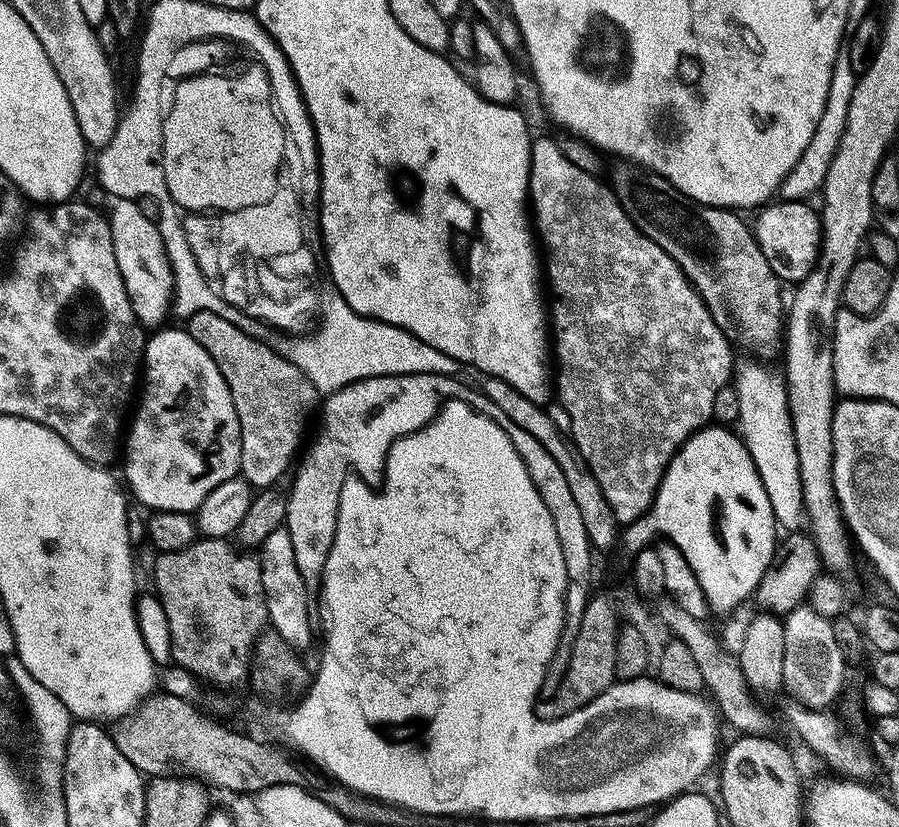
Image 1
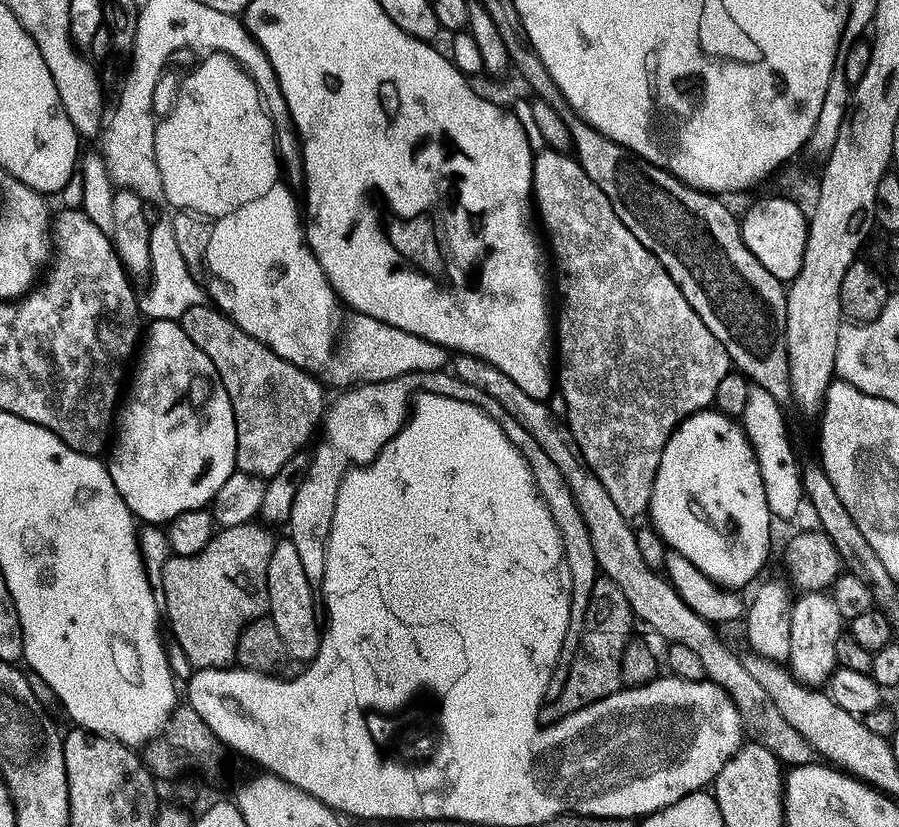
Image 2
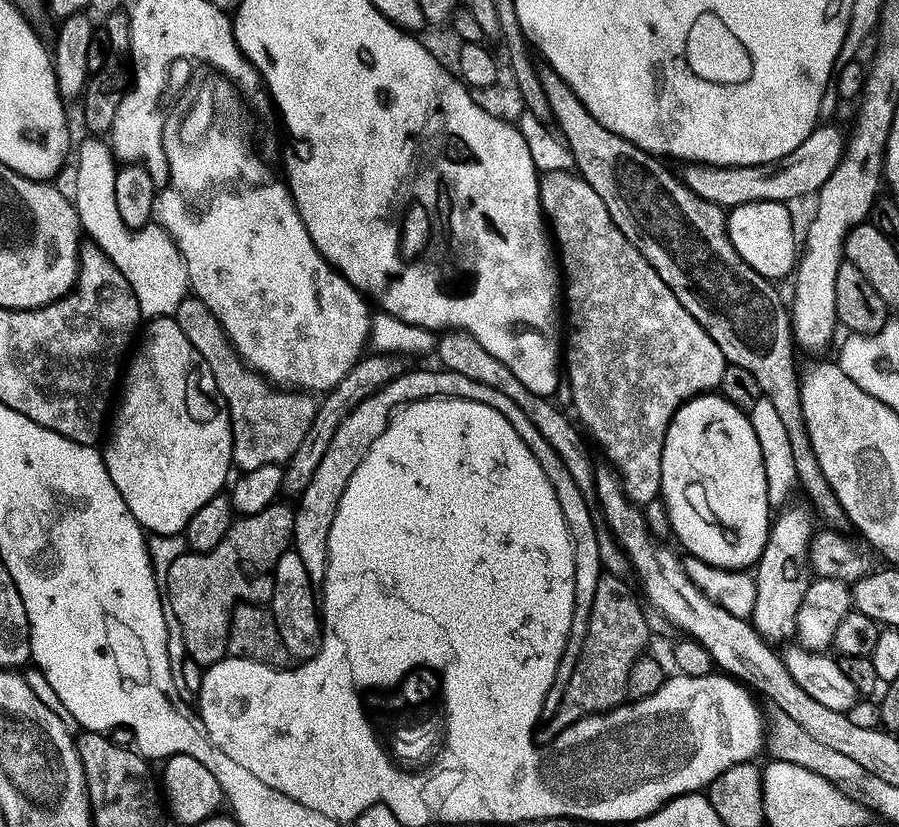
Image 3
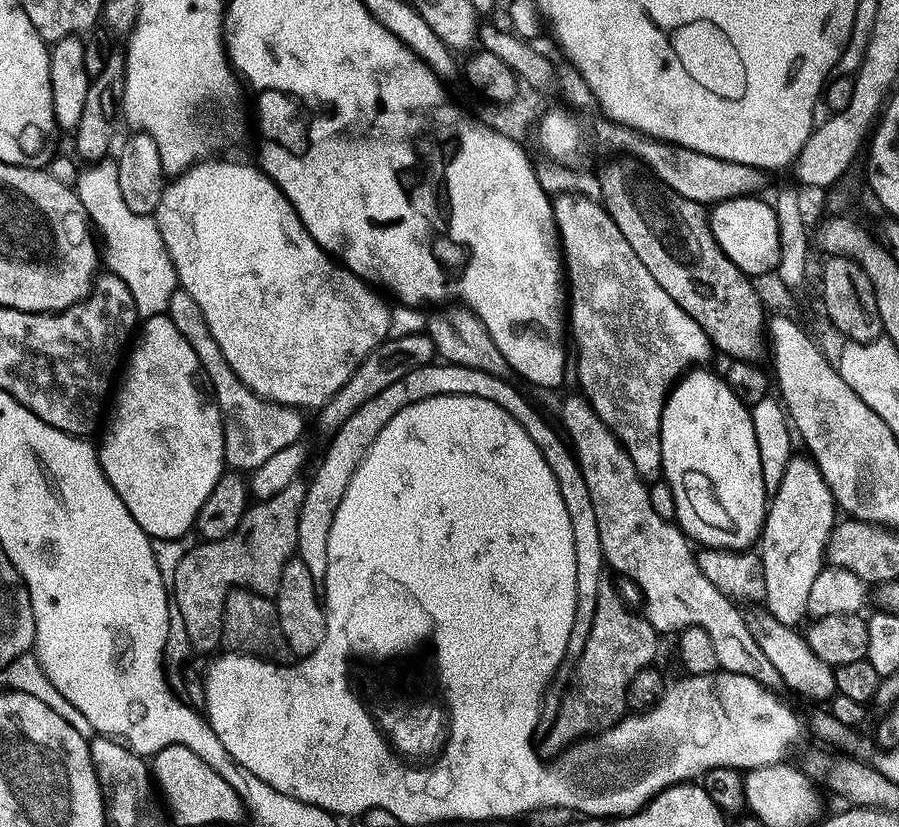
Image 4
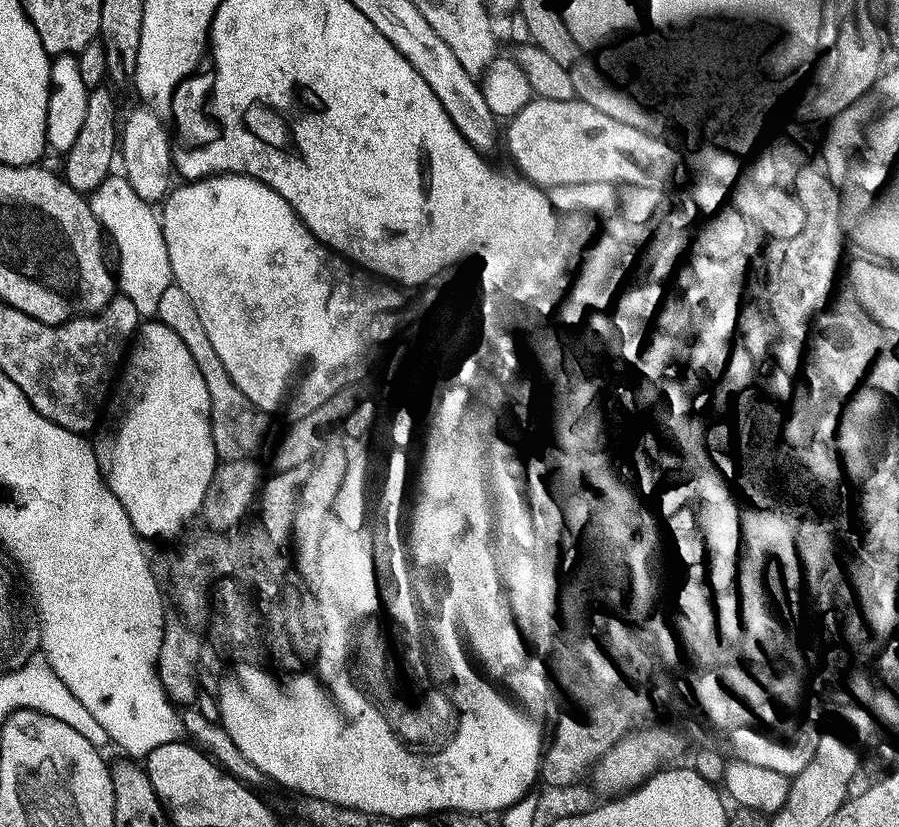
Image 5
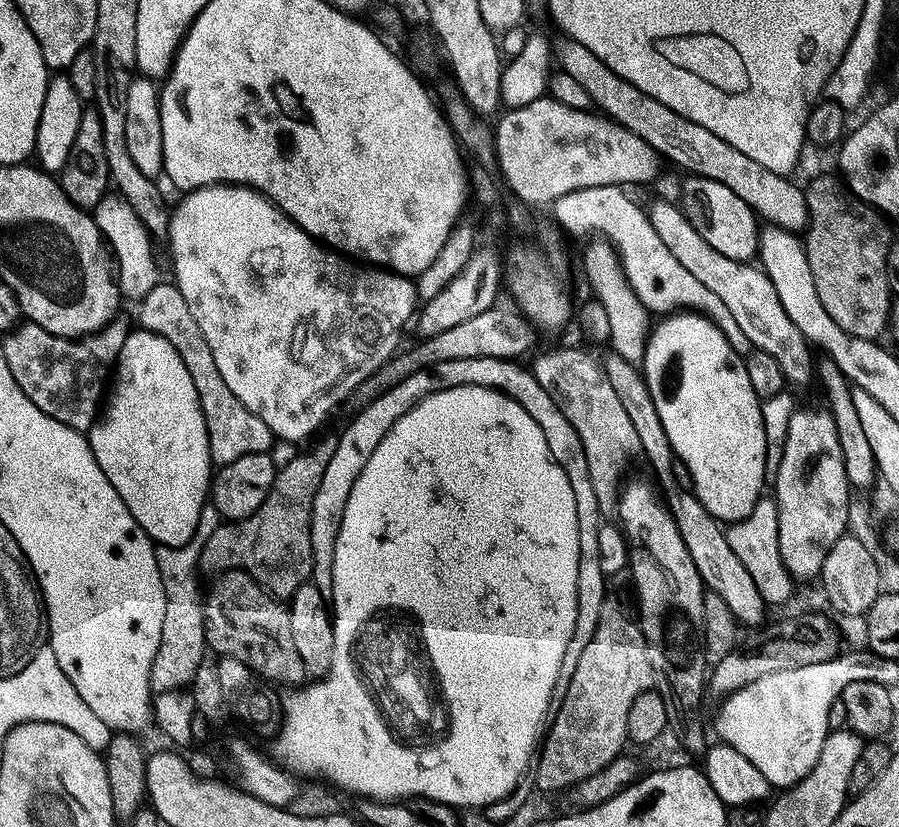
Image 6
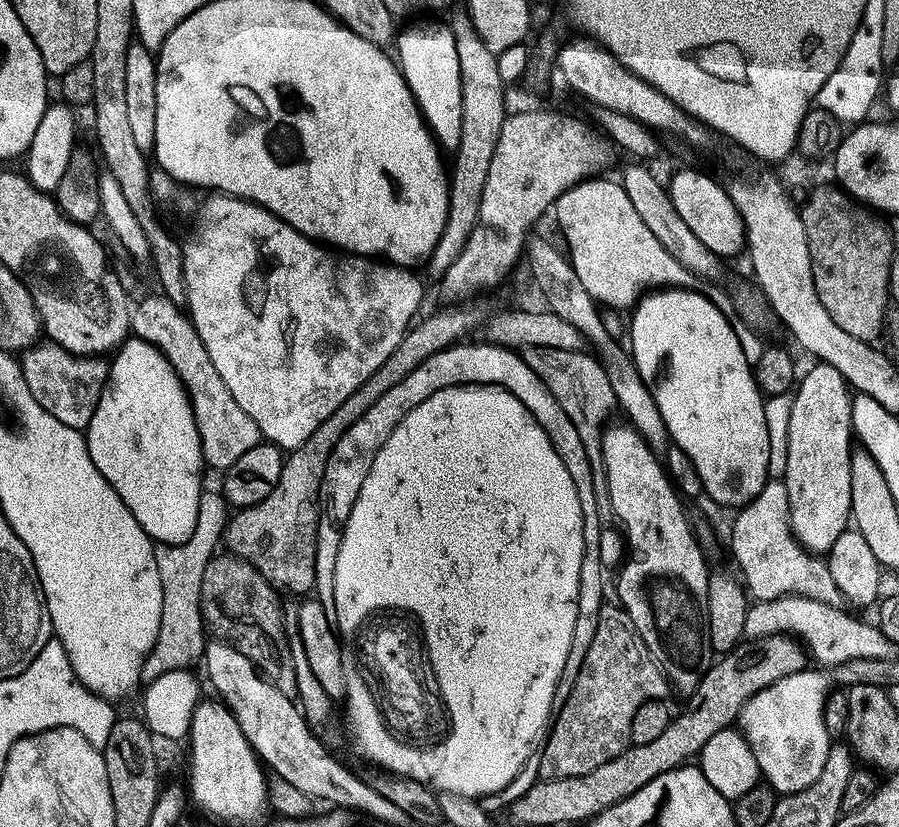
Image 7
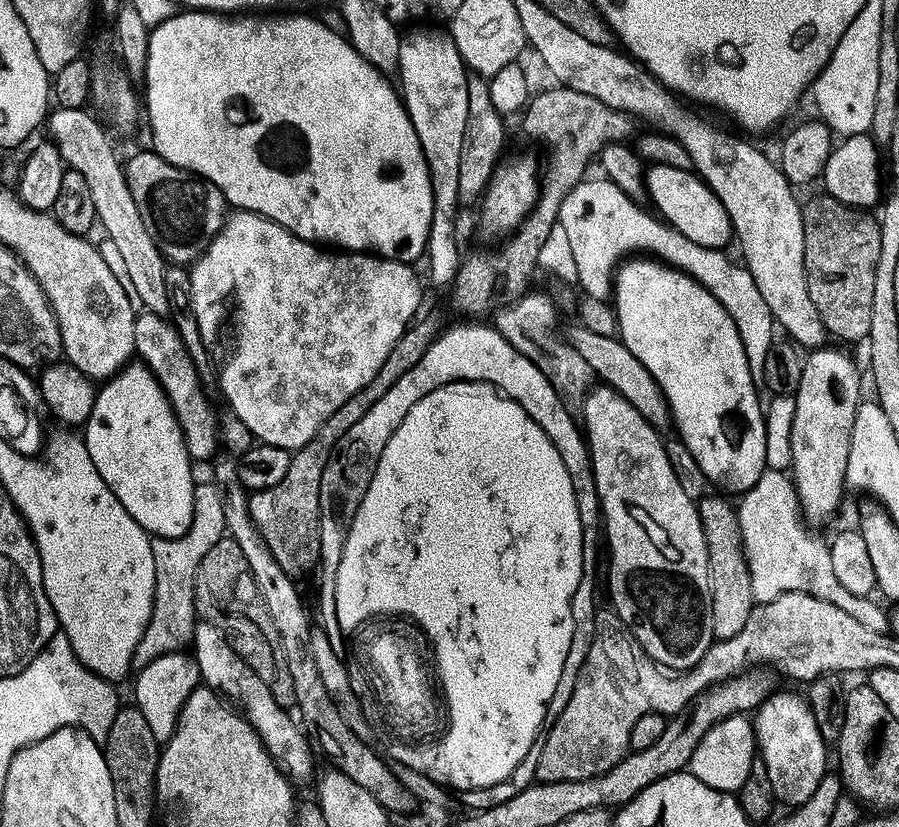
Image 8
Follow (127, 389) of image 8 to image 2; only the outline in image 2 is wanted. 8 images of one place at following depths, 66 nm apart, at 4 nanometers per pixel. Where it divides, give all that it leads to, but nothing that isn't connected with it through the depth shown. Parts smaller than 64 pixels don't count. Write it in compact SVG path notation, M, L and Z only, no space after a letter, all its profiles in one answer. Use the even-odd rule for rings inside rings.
M179 320L151 321L135 364L136 373L130 376L132 393L128 396L128 405L119 409L106 463L114 486L118 486L118 494L122 494L122 502L126 502L137 521L164 526L186 510L211 505L218 490L222 490L222 482L237 471L236 419L230 394L221 382L214 362L190 342Z

